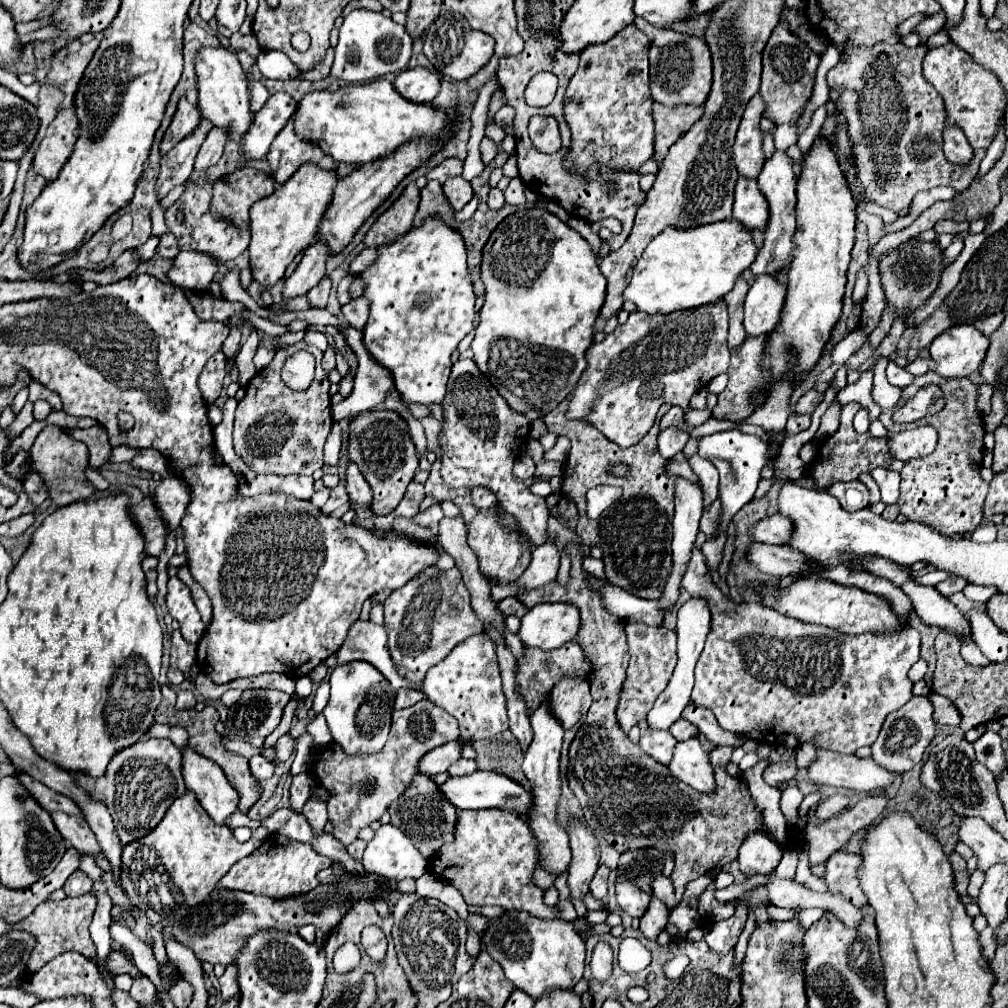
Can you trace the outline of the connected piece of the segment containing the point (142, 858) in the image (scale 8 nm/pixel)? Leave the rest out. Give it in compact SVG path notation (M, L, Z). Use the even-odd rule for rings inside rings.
M186 792L172 802L164 820L160 820L148 836L122 846L120 886L130 896L132 904L148 916L150 924L164 924L164 940L170 940L172 936L168 936L168 928L172 928L172 920L184 916L184 912L208 898L232 864L254 852L266 836L268 830L260 826L252 832L248 842L240 844L230 828L212 824L204 808L196 804L196 796Z

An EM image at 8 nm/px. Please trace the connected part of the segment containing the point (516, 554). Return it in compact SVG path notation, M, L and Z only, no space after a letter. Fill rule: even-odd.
M478 512L478 516L472 520L472 524L468 526L468 544L472 546L472 550L478 556L480 562L480 572L504 586L514 582L516 578L522 576L522 572L528 568L530 564L530 550L524 546L524 538L512 530L506 530L500 522L498 516L494 512Z

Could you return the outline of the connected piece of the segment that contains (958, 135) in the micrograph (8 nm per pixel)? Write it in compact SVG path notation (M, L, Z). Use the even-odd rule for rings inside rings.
M948 120L944 122L944 154L950 162L954 164L966 164L972 158L972 146L968 144L968 140L964 140L964 132L960 132L960 128L956 128L956 124L948 124Z

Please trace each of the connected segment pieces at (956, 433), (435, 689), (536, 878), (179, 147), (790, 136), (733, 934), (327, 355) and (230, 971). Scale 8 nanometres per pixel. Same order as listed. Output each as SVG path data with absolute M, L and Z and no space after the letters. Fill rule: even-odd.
M928 371L924 376L917 376L912 384L902 388L900 400L894 410L902 407L920 388L936 384L944 392L944 408L938 414L926 416L916 424L930 424L938 430L938 446L928 458L908 460L902 468L902 484L898 506L908 520L932 524L938 532L946 536L956 532L972 532L982 522L982 504L988 494L988 484L980 478L982 450L984 450L984 422L976 408L976 386L968 378L948 380L938 376L935 371Z
M482 632L462 644L458 644L442 662L432 666L424 678L422 690L428 700L452 714L460 724L460 736L464 740L492 738L508 730L506 696L500 684L498 660L492 640Z
M536 864L536 872L534 872L534 876L532 876L532 882L534 882L538 888L548 890L550 886L554 886L554 880L556 880L556 876L552 876L550 872L544 872L544 868L540 868L540 864Z
M210 120L200 122L200 126L192 132L192 136L184 138L168 154L162 156L162 168L160 168L160 176L156 182L158 200L162 200L174 186L186 184L186 180L192 174L196 152L210 128L212 128Z
M780 124L776 126L776 132L774 132L774 142L776 142L776 148L782 148L786 150L790 144L796 142L796 126L794 124Z
M738 898L738 906L736 912L726 918L726 920L718 920L712 922L712 926L708 926L704 930L704 940L708 942L708 946L718 952L718 954L726 954L728 950L732 950L738 942L738 936L744 930L744 922L748 918L748 900Z
M328 346L328 348L324 350L322 368L326 370L326 374L330 374L330 372L336 368L336 350L334 350L334 346Z
M236 964L226 966L226 972L220 976L220 994L224 1000L232 998L238 994L238 972L236 972Z

